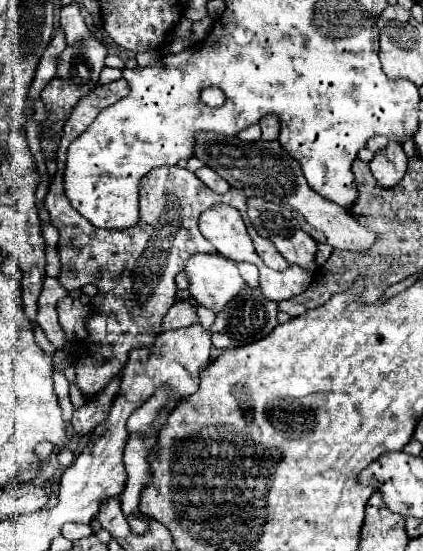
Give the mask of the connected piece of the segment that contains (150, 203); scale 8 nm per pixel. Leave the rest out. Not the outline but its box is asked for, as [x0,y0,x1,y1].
[45,79,289,397]

